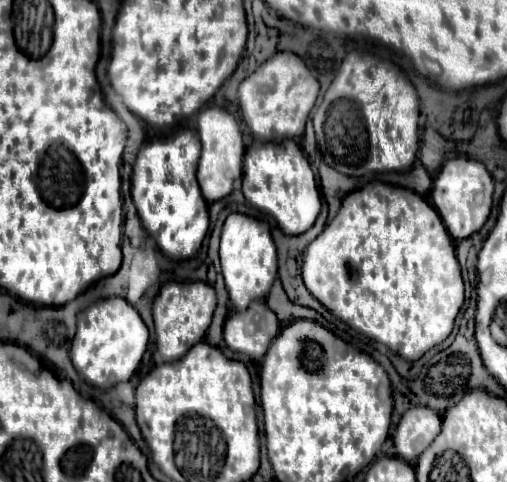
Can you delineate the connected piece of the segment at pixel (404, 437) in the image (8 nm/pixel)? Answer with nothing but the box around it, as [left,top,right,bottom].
[394,406,440,464]

